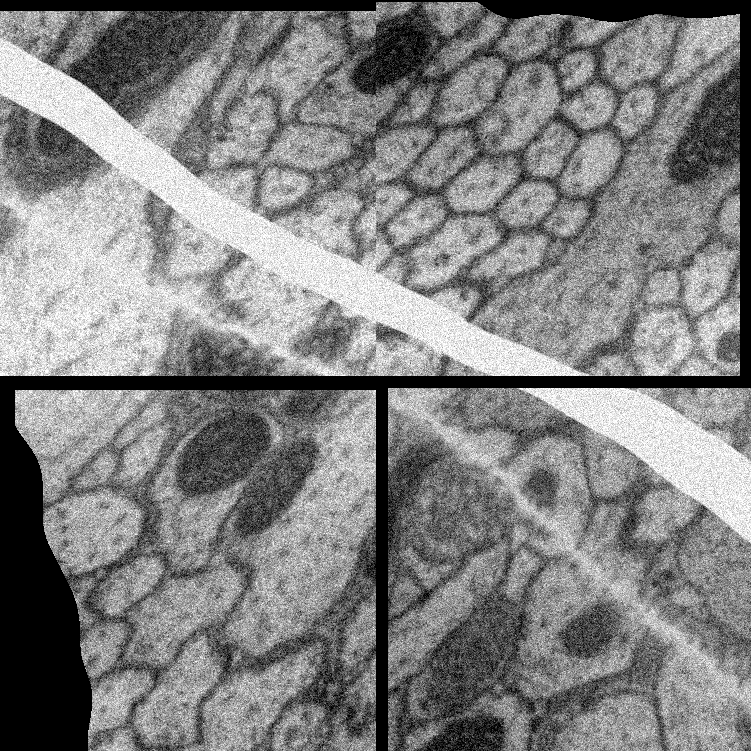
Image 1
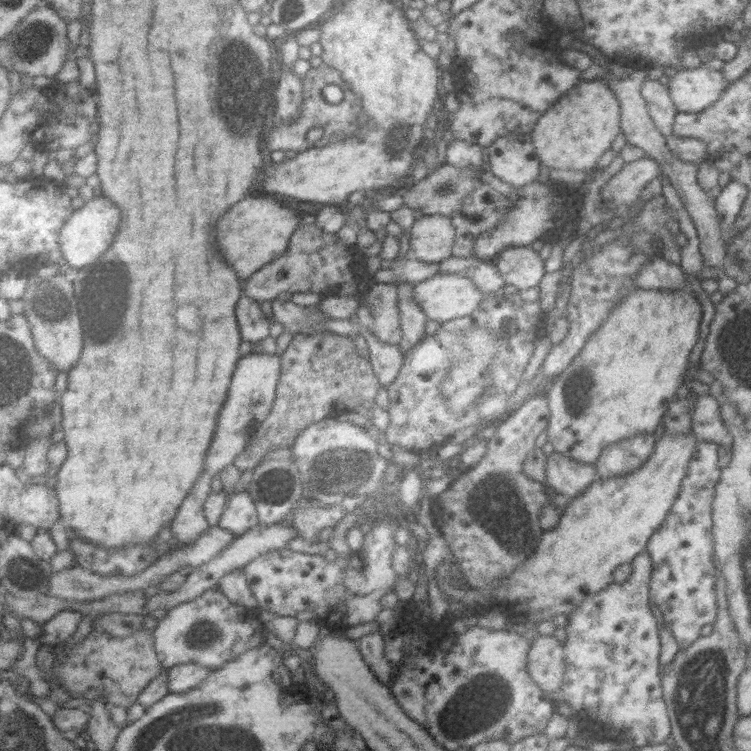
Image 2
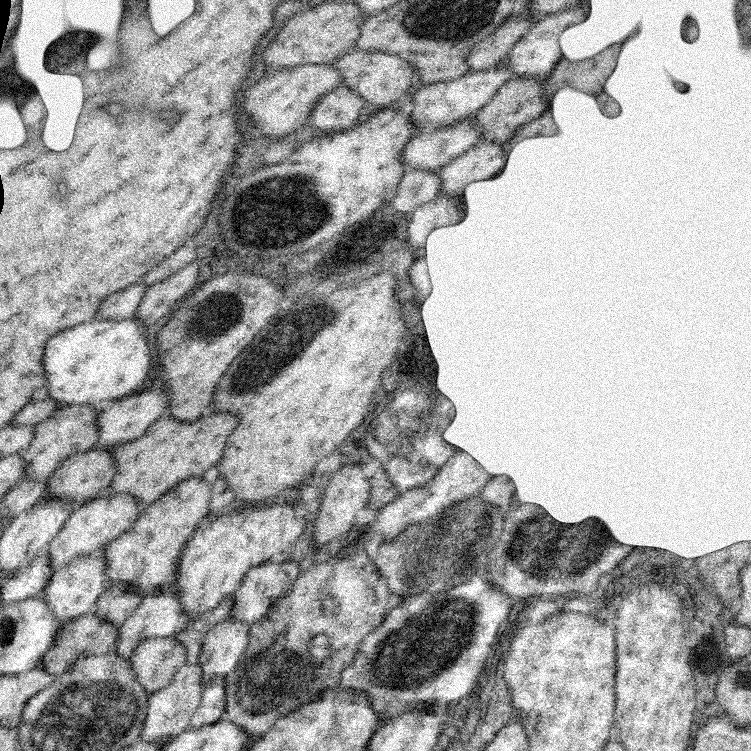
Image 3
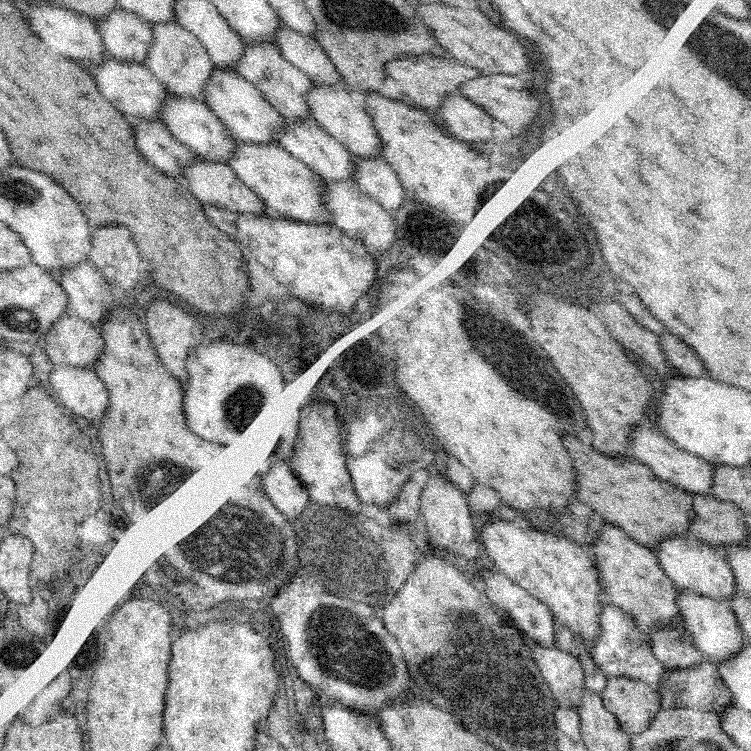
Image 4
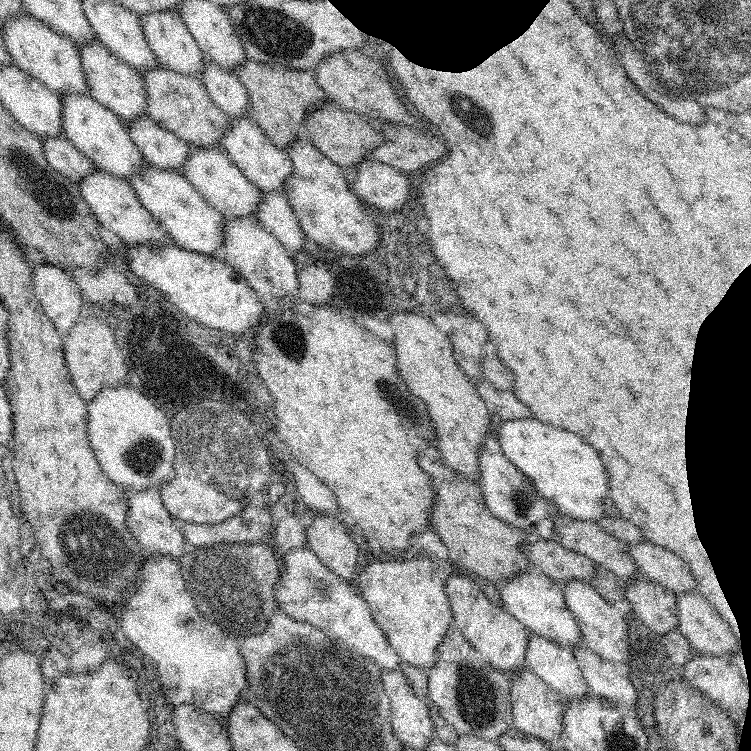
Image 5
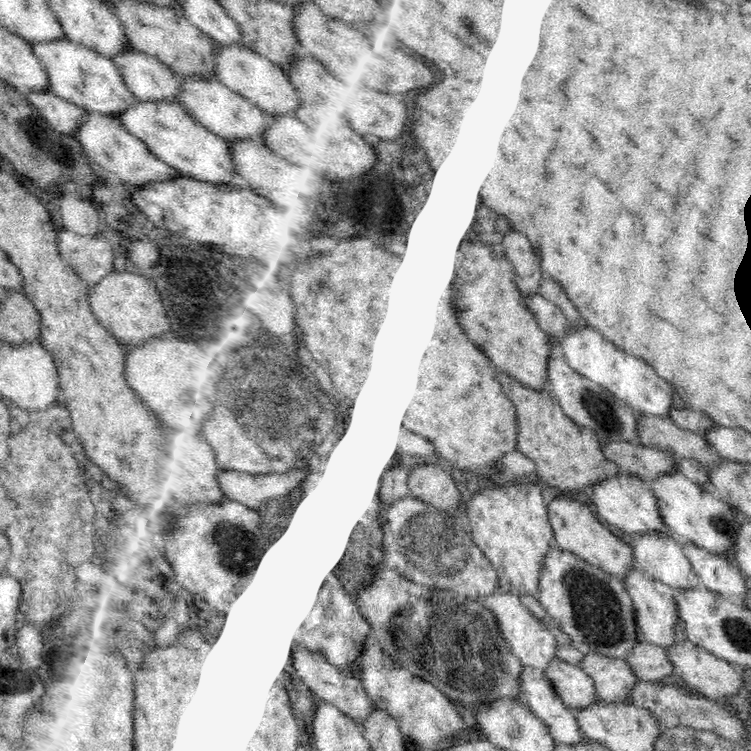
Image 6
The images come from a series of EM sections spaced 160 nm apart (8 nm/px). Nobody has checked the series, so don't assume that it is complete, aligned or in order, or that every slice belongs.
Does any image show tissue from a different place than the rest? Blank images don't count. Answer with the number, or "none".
2

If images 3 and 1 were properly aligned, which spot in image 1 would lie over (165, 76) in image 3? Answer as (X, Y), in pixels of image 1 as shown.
(112, 204)

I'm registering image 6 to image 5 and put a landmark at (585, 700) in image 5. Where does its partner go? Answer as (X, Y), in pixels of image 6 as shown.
(718, 607)

